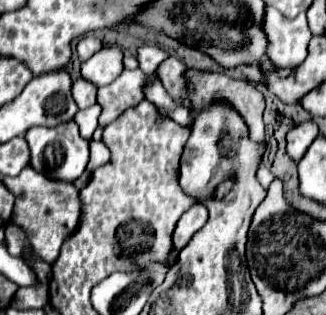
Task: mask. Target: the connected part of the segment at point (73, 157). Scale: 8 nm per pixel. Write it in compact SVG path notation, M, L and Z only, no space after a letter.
M75 121L63 123L59 127L33 127L27 131L27 143L31 149L31 167L37 173L49 175L55 181L75 181L83 175L89 163L89 141L79 135Z

